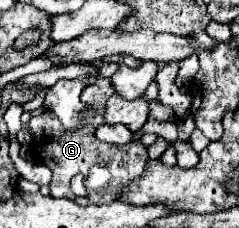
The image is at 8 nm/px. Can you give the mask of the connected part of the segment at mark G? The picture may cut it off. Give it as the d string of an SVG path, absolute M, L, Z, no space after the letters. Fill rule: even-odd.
M98 79L94 85L86 87L82 91L82 103L86 103L86 107L94 107L94 117L90 123L80 123L76 129L62 127L58 117L52 115L52 111L42 111L30 119L30 131L34 135L30 147L34 147L36 159L40 163L44 163L46 167L50 167L50 171L52 171L52 181L50 181L52 197L66 197L66 199L72 199L84 206L110 203L110 201L118 199L120 187L124 187L124 183L132 181L136 175L140 175L140 171L144 171L148 153L140 141L128 143L128 145L110 145L110 143L102 143L94 137L94 129L96 129L96 125L102 123L102 113L104 113L108 97L112 93L114 91L112 91L112 85L108 83L108 79ZM46 125L52 125L48 133L44 133ZM76 173L84 175L84 179L86 179L84 185L88 189L88 197L76 197L72 193L70 179Z

